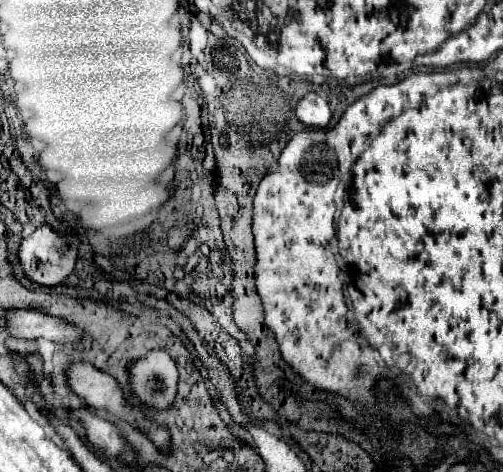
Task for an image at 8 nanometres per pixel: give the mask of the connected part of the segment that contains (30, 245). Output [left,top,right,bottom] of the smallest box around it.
[19,225,81,287]

